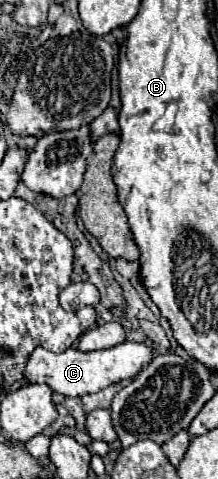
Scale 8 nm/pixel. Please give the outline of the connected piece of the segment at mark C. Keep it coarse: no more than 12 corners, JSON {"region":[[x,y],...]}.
{"region":[[147,344],[61,354],[37,346],[23,380],[67,398],[133,378],[153,358]]}

